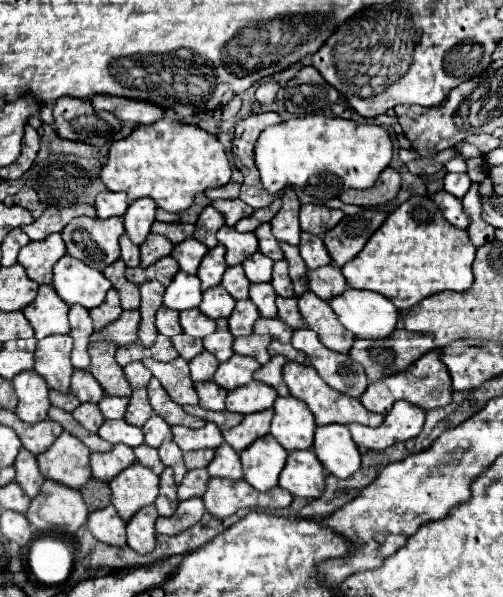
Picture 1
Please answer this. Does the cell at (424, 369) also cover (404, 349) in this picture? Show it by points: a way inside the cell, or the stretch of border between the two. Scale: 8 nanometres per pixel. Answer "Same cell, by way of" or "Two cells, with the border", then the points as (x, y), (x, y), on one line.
Two cells, with the border (370, 382), (407, 371), (421, 356), (427, 355), (427, 352), (435, 351), (437, 348)

